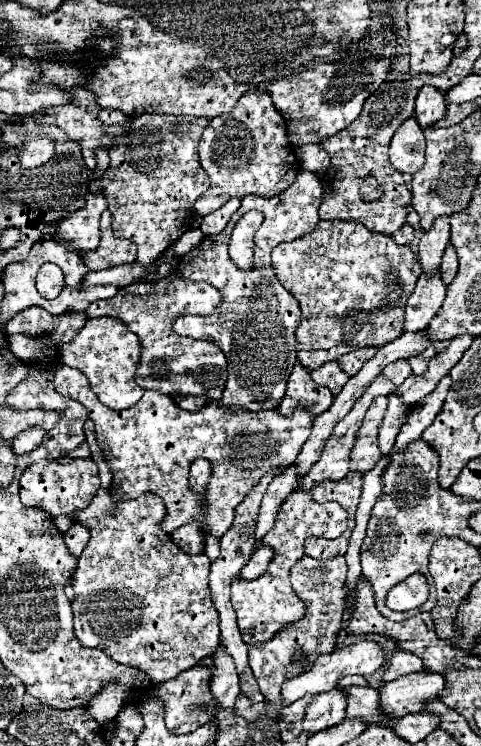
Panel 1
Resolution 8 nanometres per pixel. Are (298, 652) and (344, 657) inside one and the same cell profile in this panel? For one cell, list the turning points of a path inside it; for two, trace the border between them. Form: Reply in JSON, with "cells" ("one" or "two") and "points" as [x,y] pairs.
{"cells":"two","points":[[291,679],[311,669],[311,666],[315,663],[315,660],[319,659],[319,656],[330,654],[336,649]]}

